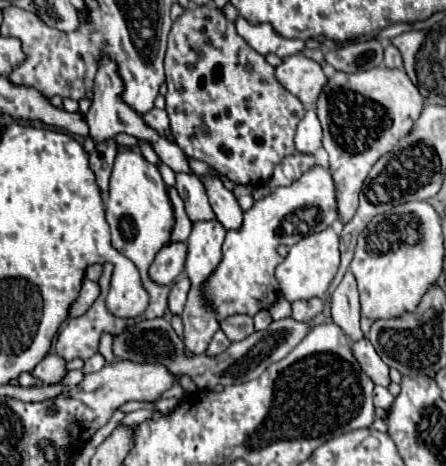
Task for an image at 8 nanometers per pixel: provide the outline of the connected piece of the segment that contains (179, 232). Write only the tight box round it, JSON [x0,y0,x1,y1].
[168,188,190,242]

